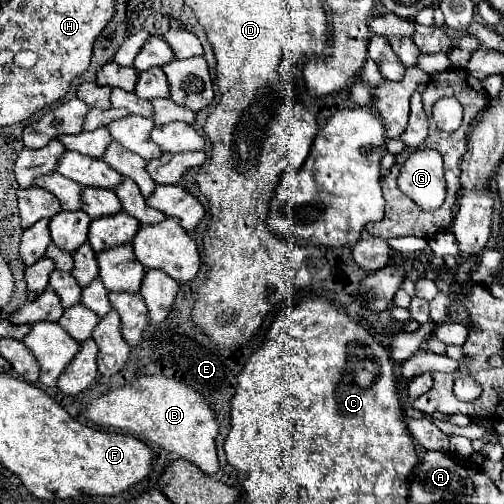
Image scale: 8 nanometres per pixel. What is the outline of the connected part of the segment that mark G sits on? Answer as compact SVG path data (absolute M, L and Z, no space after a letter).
M433 149L413 151L399 171L397 185L421 209L439 209L445 201L445 177L441 155Z

